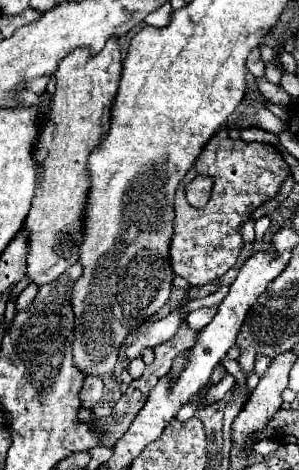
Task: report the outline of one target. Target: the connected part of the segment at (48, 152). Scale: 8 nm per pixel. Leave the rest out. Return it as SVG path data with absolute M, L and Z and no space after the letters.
M112 38L98 56L90 56L86 48L76 48L60 62L56 70L56 92L50 98L50 114L42 120L38 146L34 146L34 162L38 162L38 188L24 222L30 238L28 278L36 284L54 282L78 260L86 192L90 190L86 160L102 142L102 136L110 130L110 106L118 90L120 72L122 62L116 38Z

